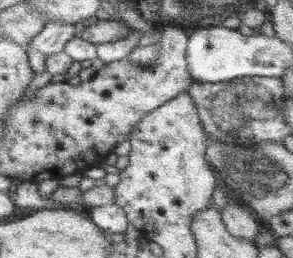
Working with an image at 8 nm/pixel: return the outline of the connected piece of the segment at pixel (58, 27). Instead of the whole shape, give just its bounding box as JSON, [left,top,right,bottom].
[27,22,78,57]

